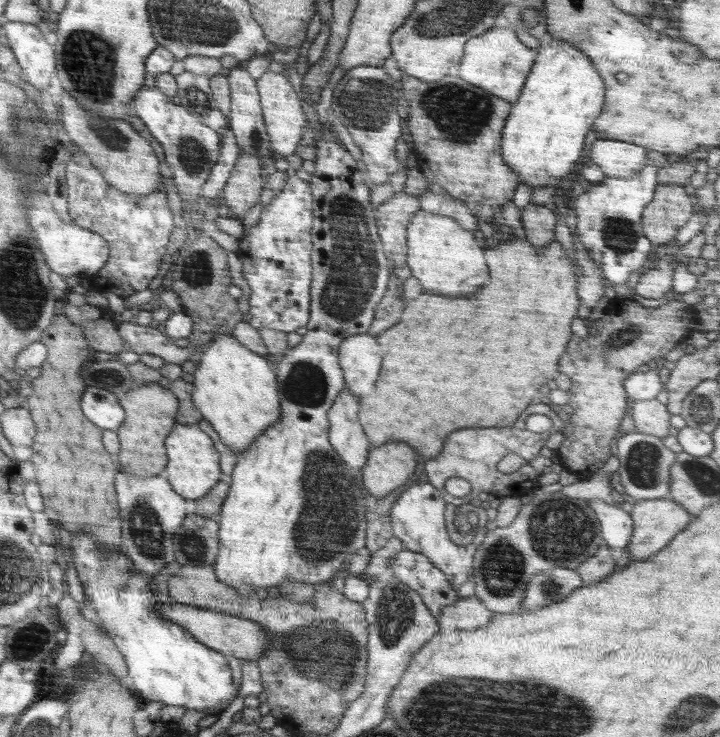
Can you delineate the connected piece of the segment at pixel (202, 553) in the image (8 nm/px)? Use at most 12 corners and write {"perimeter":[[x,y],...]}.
{"perimeter":[[187,514],[175,532],[175,561],[213,565],[216,518]]}

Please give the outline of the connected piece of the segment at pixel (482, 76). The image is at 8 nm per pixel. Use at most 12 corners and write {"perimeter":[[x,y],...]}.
{"perimeter":[[514,28],[470,39],[458,76],[515,104],[536,66]]}

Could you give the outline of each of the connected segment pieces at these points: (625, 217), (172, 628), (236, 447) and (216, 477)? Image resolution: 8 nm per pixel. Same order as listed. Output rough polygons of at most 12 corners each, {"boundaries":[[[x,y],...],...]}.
{"boundaries":[[[658,166],[574,202],[578,240],[611,283],[654,251],[641,216]],[[83,530],[73,561],[148,702],[220,710],[224,655],[156,613],[151,576]],[[218,325],[192,400],[240,454],[281,419],[266,358]],[[177,423],[163,475],[174,492],[202,498],[221,480],[209,433]]]}

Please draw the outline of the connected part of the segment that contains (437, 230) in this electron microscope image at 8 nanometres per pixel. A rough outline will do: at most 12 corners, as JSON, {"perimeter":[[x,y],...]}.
{"perimeter":[[414,213],[407,265],[442,296],[490,282],[484,250],[454,217]]}

